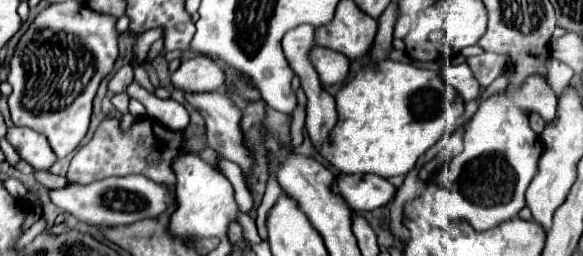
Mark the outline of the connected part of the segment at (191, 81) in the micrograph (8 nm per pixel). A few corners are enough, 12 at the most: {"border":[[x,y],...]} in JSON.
{"border":[[211,57],[181,63],[181,91],[223,91],[225,71]]}

